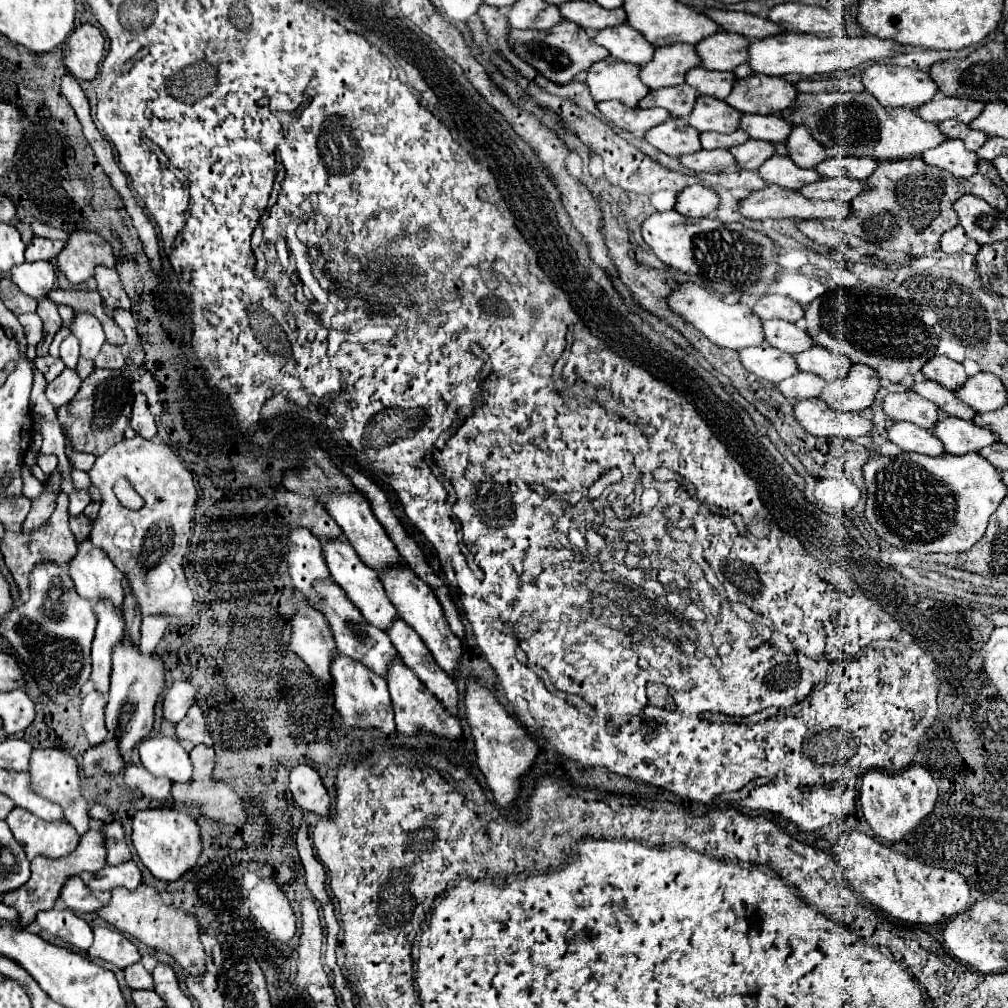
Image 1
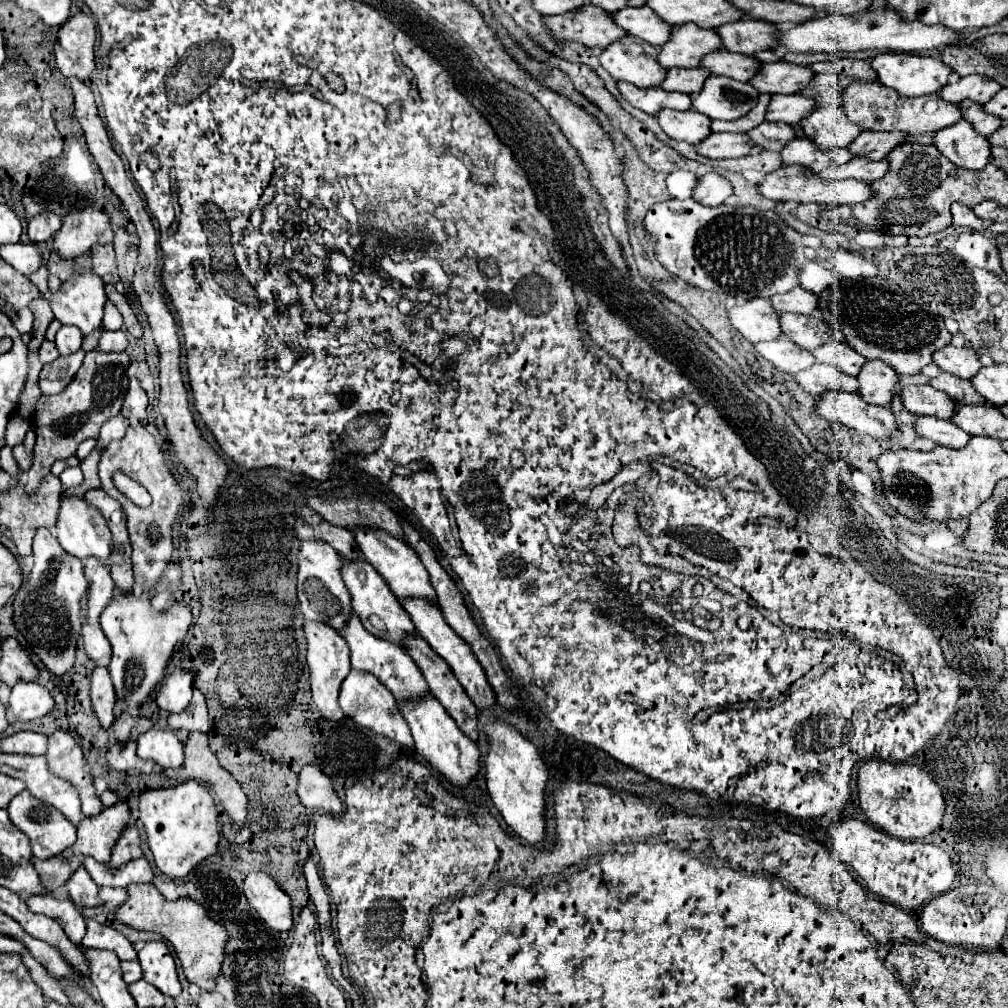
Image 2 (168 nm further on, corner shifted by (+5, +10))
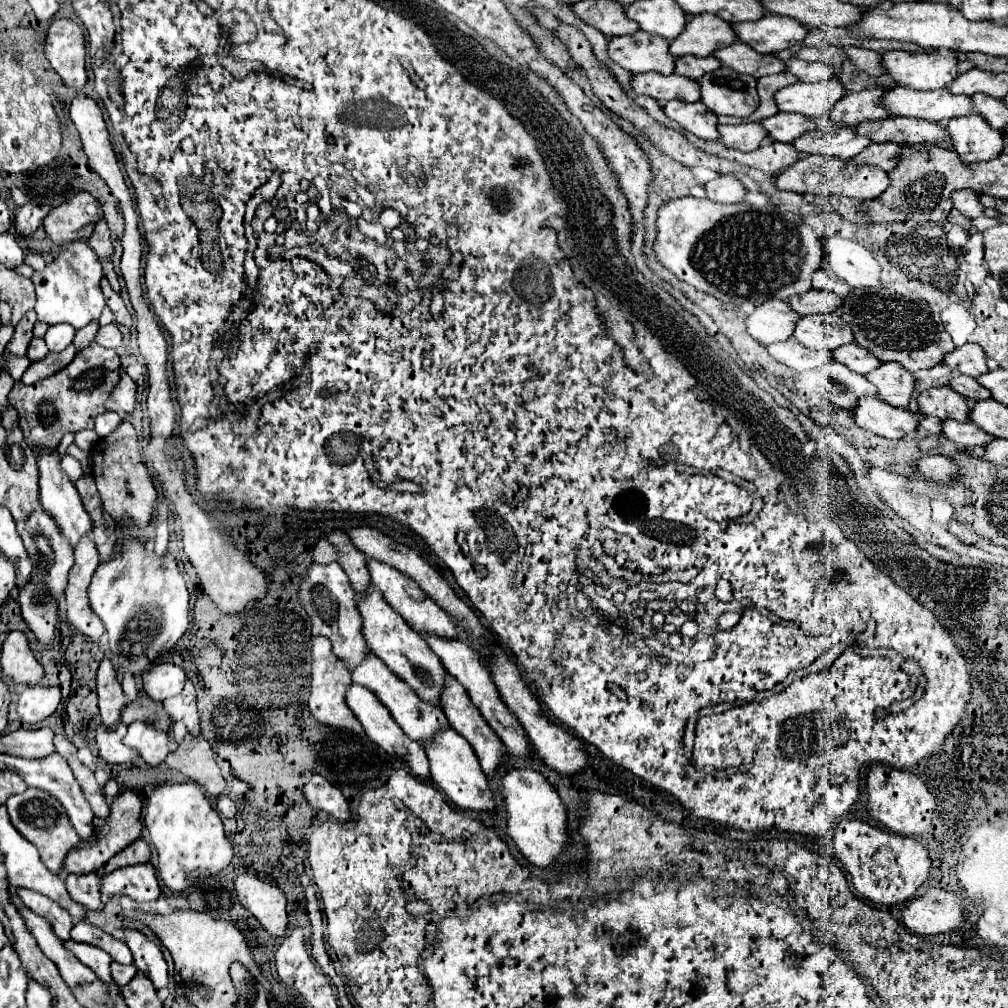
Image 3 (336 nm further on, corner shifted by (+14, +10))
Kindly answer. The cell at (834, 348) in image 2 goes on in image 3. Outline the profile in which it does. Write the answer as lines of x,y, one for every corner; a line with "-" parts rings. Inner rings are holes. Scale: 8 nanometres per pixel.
846,344
842,348
836,348
834,360
852,368
854,372
860,372
860,374
868,374
882,364
870,350
858,346
858,344

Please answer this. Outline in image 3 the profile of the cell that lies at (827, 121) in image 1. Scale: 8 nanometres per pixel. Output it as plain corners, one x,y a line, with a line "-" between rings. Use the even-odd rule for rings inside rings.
896,86
884,96
884,106
890,108
892,116
914,116
922,120
932,120
932,122
948,122
950,118
958,116
968,116
974,112
972,100
968,96
956,96
950,90
932,90
932,92
918,92
912,88

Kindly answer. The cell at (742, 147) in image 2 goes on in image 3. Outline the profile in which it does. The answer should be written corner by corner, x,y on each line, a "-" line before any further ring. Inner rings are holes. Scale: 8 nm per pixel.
750,122
750,124
740,124
740,126
720,126
720,142
736,148
736,150
756,150
764,138
768,138
768,132
760,122

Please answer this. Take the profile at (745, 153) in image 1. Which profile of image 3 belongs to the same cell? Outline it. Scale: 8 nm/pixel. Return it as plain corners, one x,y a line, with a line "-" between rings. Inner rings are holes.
786,112
770,116
762,124
768,130
770,138
778,142
794,142
798,136
818,128
816,120
802,114
786,114

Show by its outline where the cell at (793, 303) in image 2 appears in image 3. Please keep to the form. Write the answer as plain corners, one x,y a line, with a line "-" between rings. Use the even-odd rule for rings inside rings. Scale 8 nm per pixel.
812,288
810,292
806,294
798,294
798,296
792,296
788,300
788,304
800,312
802,316
806,314
820,314
820,312
836,312
840,306
842,306
842,298
832,294
832,292
824,292
824,290
816,290

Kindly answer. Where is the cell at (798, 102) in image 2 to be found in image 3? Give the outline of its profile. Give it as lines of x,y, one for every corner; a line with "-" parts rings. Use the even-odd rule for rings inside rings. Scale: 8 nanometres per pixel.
838,78
826,82
796,82
776,92
776,104
782,112
798,112
810,118
822,116
844,96
846,88

